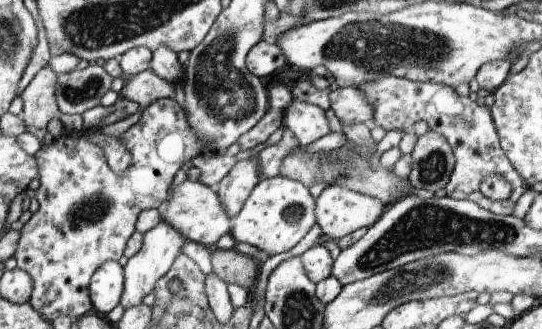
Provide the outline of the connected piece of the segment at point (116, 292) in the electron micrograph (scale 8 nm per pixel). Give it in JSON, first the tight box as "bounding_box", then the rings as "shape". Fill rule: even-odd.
{"bounding_box":[90,261,124,313],"shape":[[[107,261],[92,276],[90,297],[96,312],[109,313],[124,294],[124,269],[117,261]]]}

